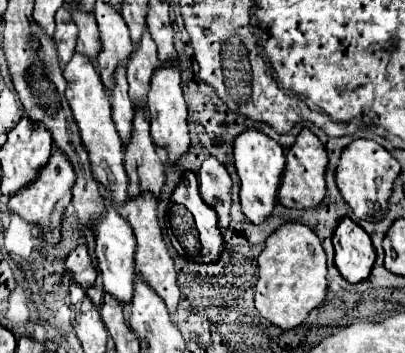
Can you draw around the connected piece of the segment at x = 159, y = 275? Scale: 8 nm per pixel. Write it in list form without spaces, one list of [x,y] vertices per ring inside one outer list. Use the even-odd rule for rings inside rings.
[[[140,194],[140,198],[128,198],[126,202],[118,204],[116,210],[118,214],[122,214],[122,218],[128,220],[128,224],[134,230],[136,236],[136,270],[144,276],[144,280],[158,292],[158,296],[166,302],[170,314],[174,314],[178,300],[180,300],[180,290],[176,284],[176,270],[174,270],[174,262],[166,250],[166,244],[162,240],[162,230],[158,226],[158,218],[156,218],[156,198],[152,194]]]

